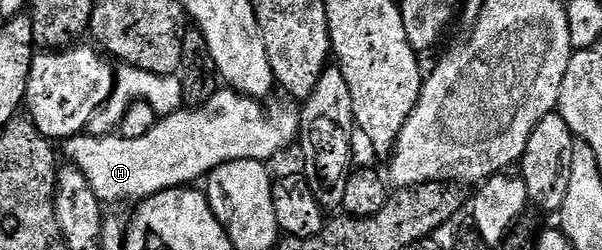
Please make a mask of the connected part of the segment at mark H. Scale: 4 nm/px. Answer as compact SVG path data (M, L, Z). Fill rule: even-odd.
M224 86L201 108L179 110L157 119L145 136L81 134L63 141L62 152L64 148L75 170L85 176L105 205L135 196L157 196L169 188L195 185L195 180L203 181L223 164L239 160L272 162L283 148L295 145L301 135L301 113L296 108L267 112L263 106L259 99Z

